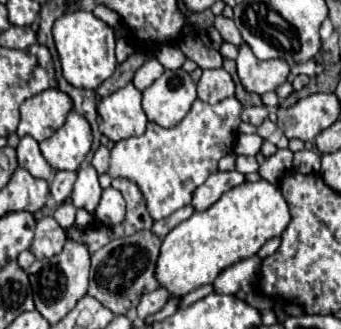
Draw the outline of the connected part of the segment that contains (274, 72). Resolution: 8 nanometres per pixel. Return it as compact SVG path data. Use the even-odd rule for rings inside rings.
M247 44L239 48L237 74L241 86L247 92L265 94L277 90L289 76L289 64L285 60L257 60Z

